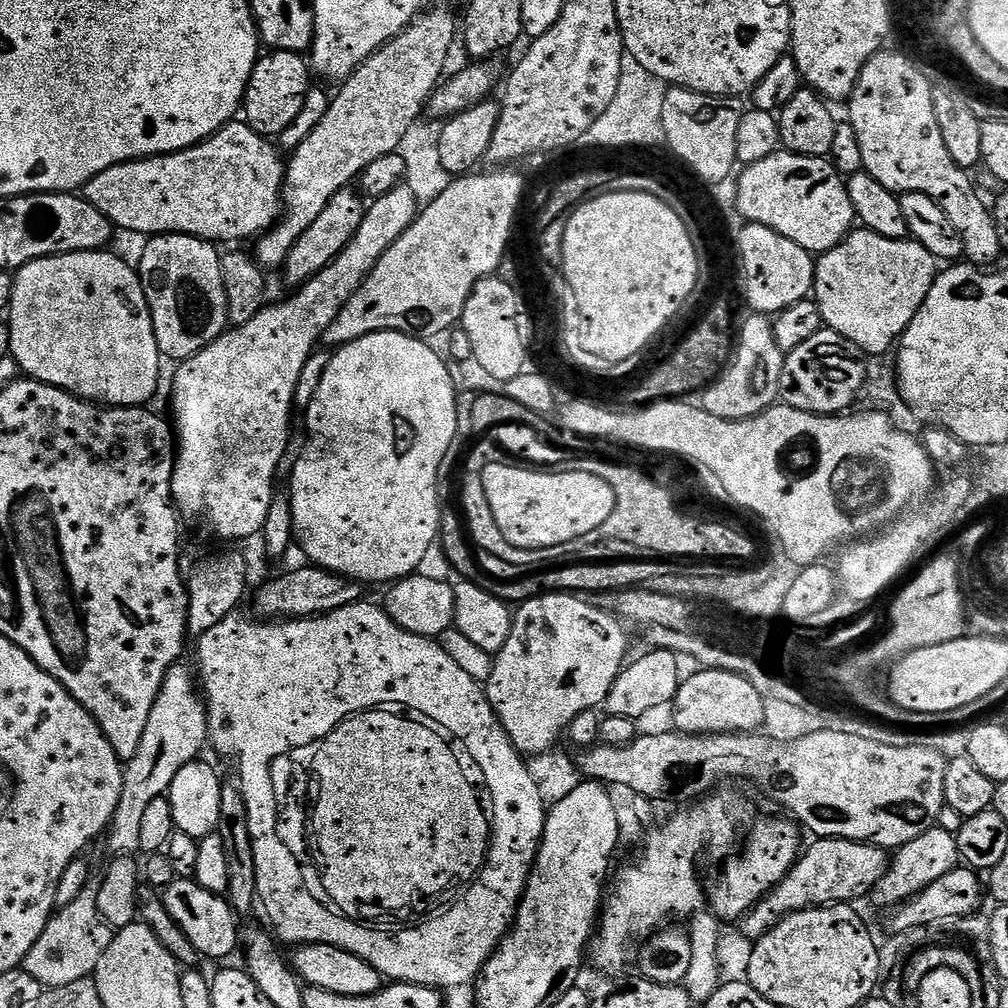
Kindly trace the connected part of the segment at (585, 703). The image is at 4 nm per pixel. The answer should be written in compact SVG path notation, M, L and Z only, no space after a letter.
M545 592L524 601L515 609L506 646L495 653L492 673L486 681L488 701L510 742L525 757L553 751L578 714L599 709L607 701L620 669L629 659L629 629L617 616L588 600L591 599L571 592Z

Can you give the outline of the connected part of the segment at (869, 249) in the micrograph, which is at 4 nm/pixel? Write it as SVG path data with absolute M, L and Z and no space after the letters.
M853 230L841 244L823 253L816 260L814 299L822 310L825 325L831 331L842 334L842 338L854 342L854 346L861 348L865 357L873 358L872 356L880 356L883 352L888 352L891 348L893 351L897 347L910 322L914 322L922 302L926 302L926 294L930 294L930 286L936 281L937 275L936 257L917 240L882 238L882 234Z

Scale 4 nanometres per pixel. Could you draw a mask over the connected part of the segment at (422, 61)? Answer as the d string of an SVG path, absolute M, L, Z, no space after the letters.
M433 7L429 11L420 13L404 31L397 34L388 44L383 44L370 59L359 64L356 71L339 85L340 93L331 97L329 108L321 122L314 127L306 140L291 152L290 159L287 161L282 215L255 241L257 244L254 259L261 268L283 269L291 248L317 221L322 210L326 209L327 203L339 191L347 189L359 177L360 171L370 166L370 162L382 158L382 154L390 154L399 149L402 138L406 138L406 130L413 128L425 115L428 99L436 93L442 83L442 77L445 75L444 67L448 64L448 51L452 48L452 39L455 36L457 39L458 16L448 8Z

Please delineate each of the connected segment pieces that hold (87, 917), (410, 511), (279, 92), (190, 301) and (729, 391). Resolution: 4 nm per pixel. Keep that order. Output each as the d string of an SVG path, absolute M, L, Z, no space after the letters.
M89 886L78 894L74 902L59 909L49 919L38 942L34 942L30 954L24 959L22 967L25 972L34 974L34 978L38 978L45 989L70 986L70 982L78 982L95 973L113 935L113 929L104 923L100 911L96 909L96 888Z
M375 332L369 336L358 338L349 344L339 345L332 352L330 366L326 366L326 374L322 374L322 386L318 386L318 394L310 402L306 410L308 422L308 441L306 450L298 458L290 481L292 498L292 517L294 518L295 543L309 556L311 563L317 568L325 568L328 572L337 572L348 576L351 580L359 580L365 586L371 584L391 585L404 580L417 571L416 568L428 556L432 544L437 543L440 534L440 467L456 440L456 384L448 373L449 365L445 357L431 343L423 339L407 336L401 332Z
M272 50L256 61L248 87L244 89L242 116L259 136L277 138L298 118L298 114L306 106L310 87L308 72L310 76L309 61L298 52Z
M165 234L151 237L147 241L144 253L140 256L138 271L142 290L146 294L146 302L150 306L152 325L156 341L160 347L161 357L168 356L175 362L189 360L198 354L210 342L214 342L229 327L228 307L226 306L226 286L222 282L221 253L216 252L215 243L200 240L196 236L178 236Z
M764 314L749 315L749 320L738 328L738 343L727 368L703 389L702 407L714 418L745 420L758 416L777 403L780 395L780 379L785 352L778 350L774 342L772 320Z

